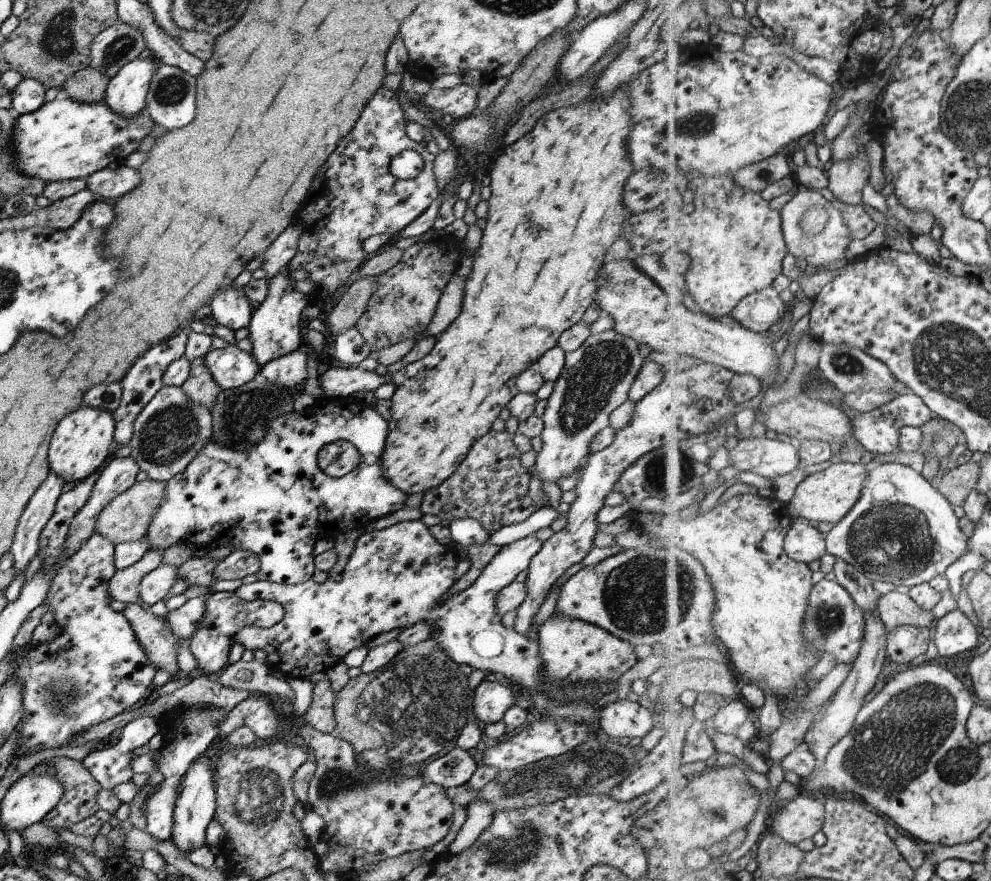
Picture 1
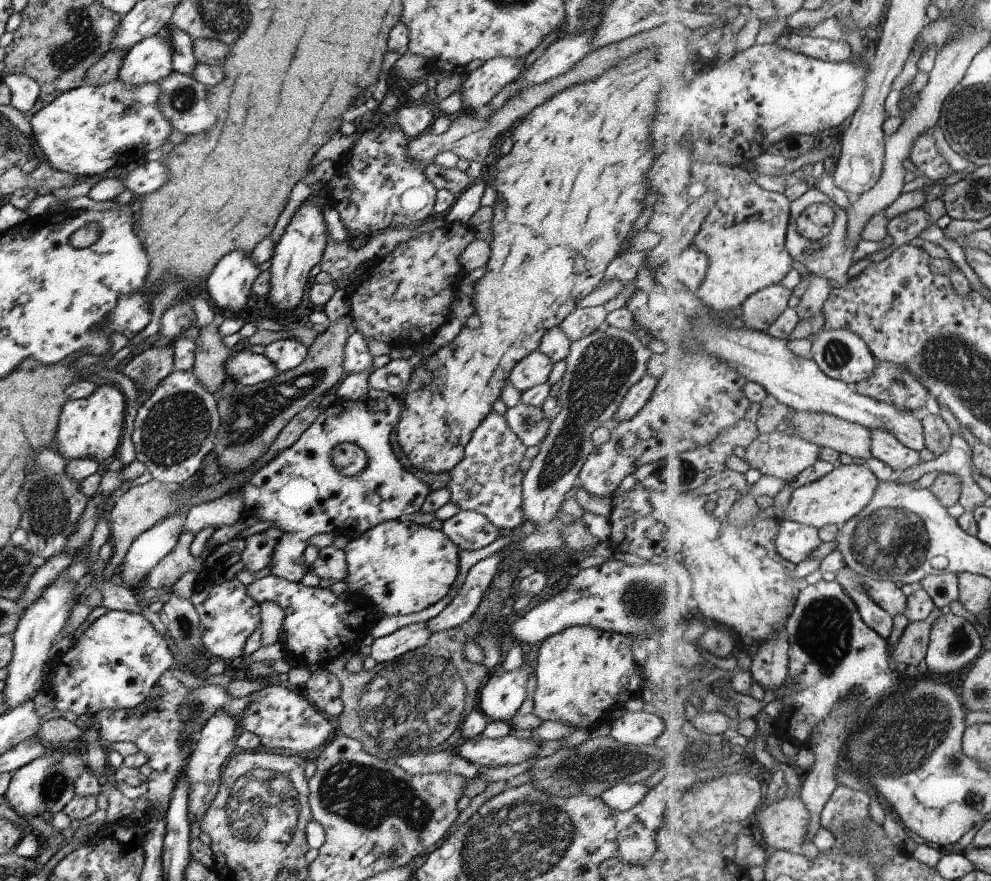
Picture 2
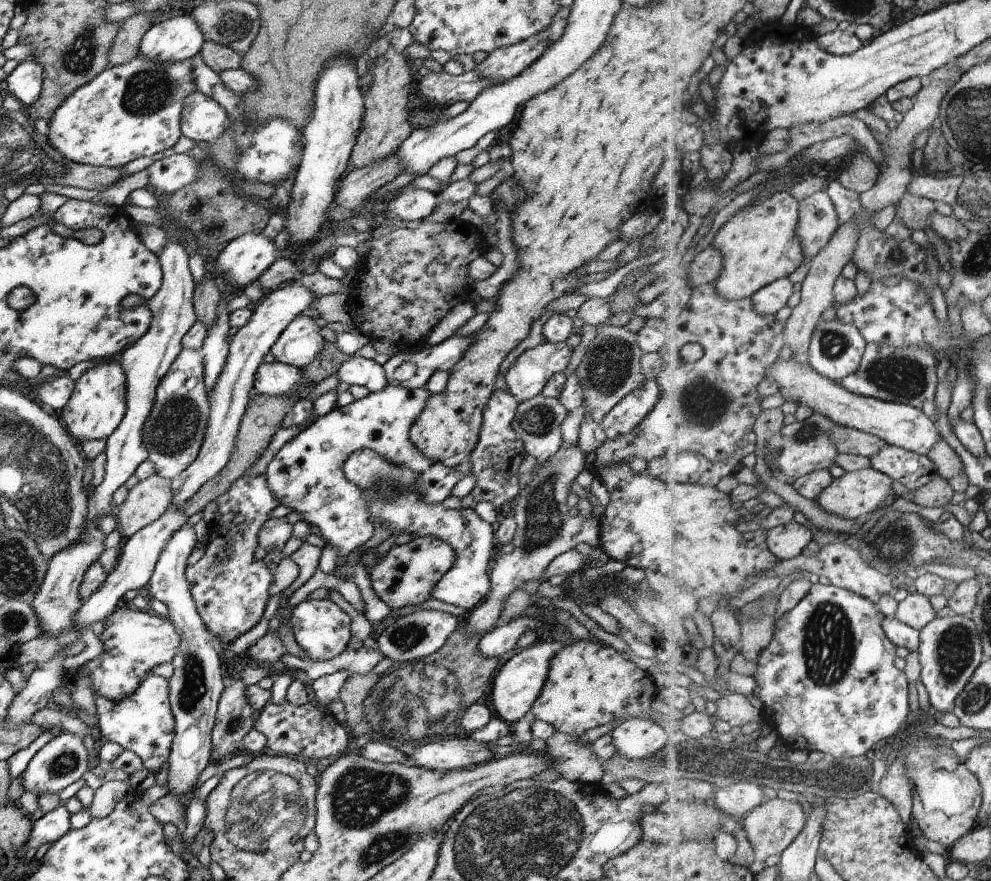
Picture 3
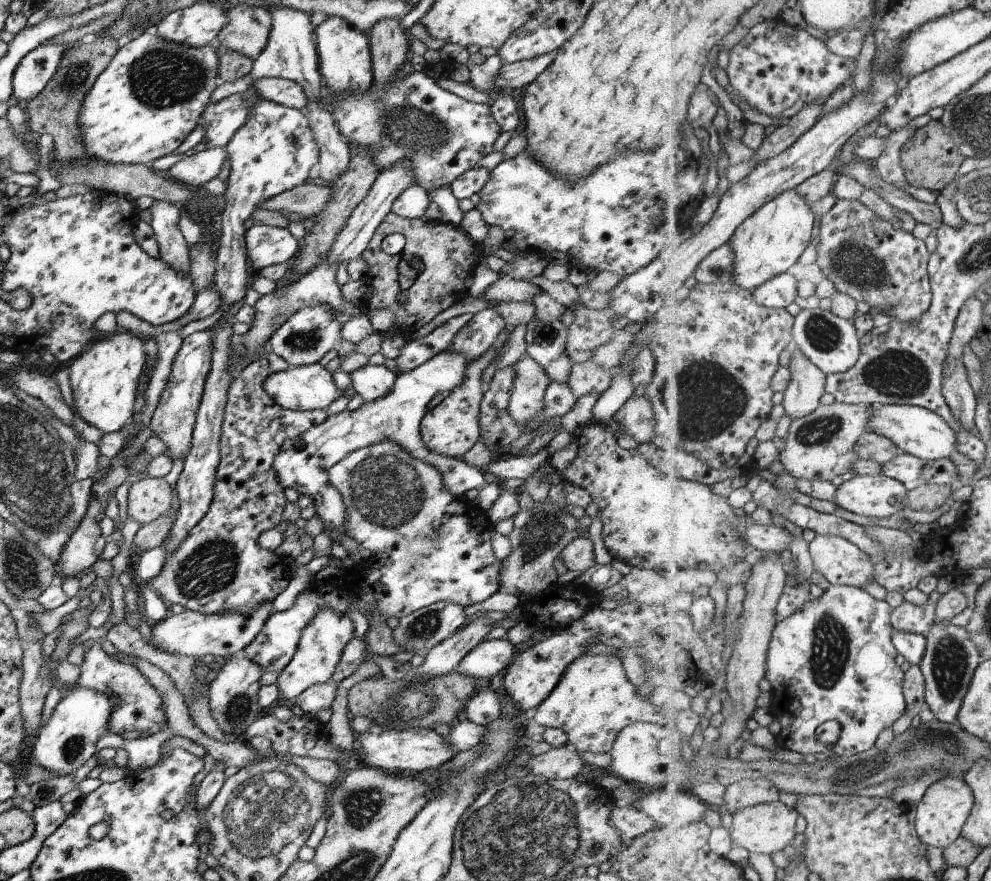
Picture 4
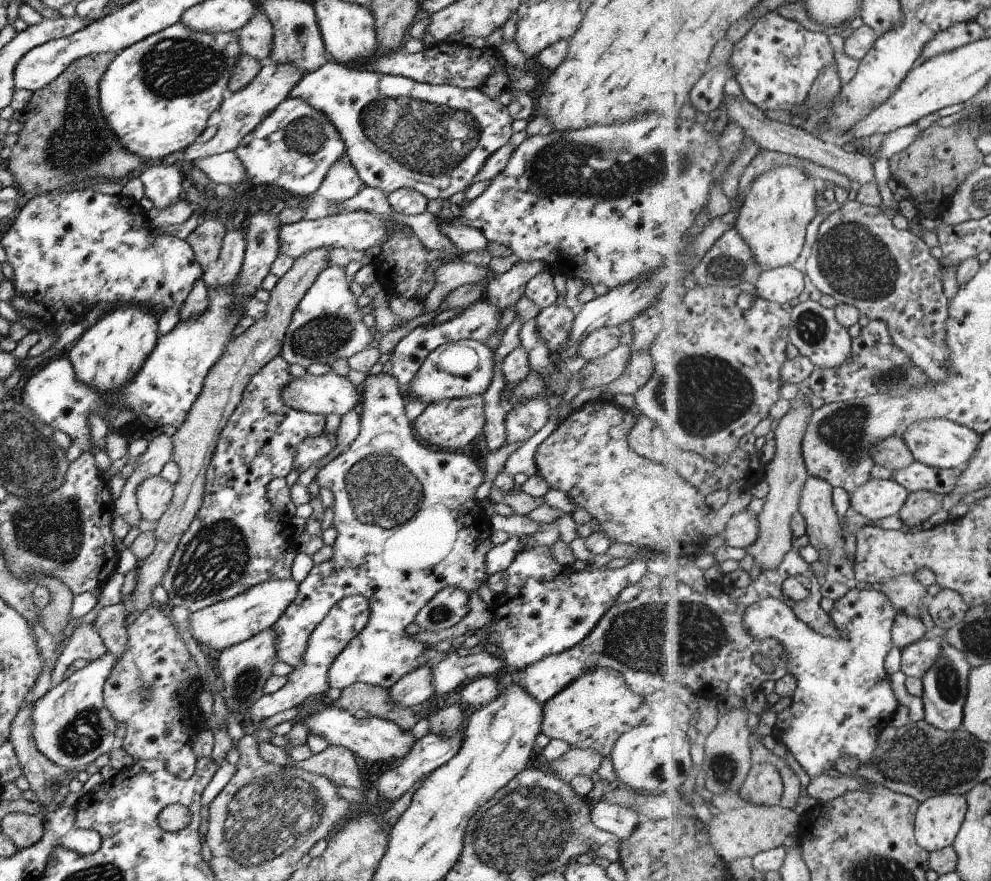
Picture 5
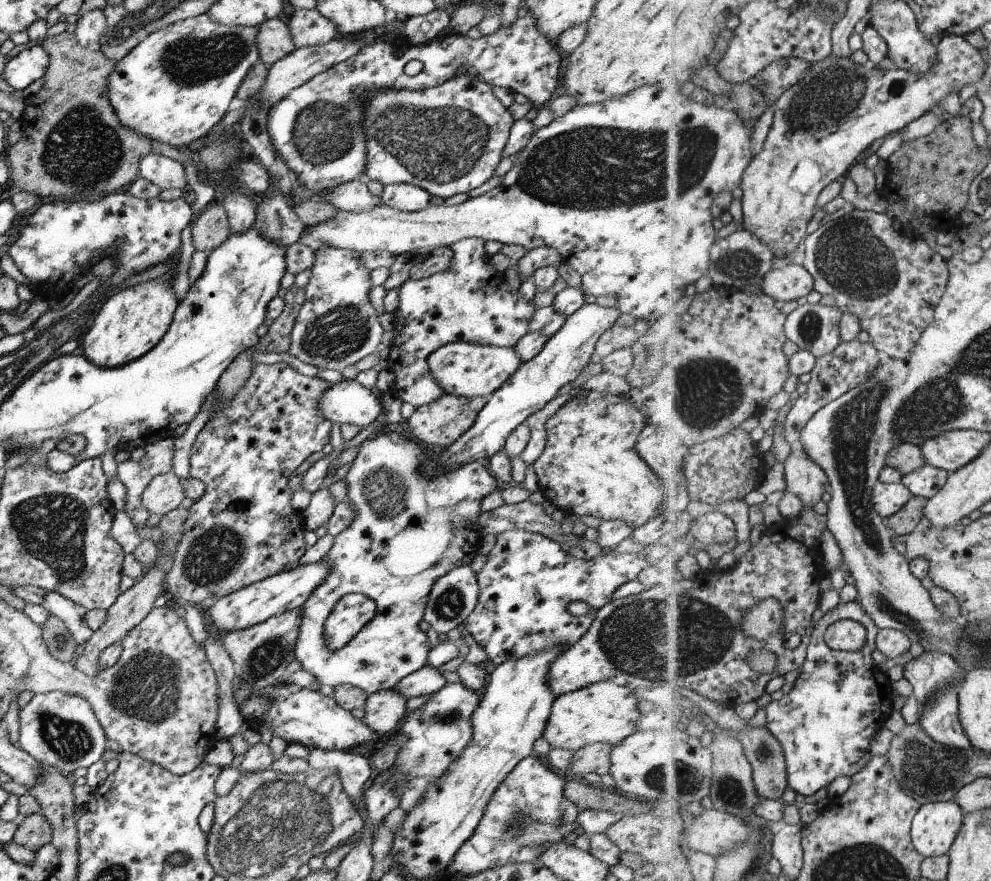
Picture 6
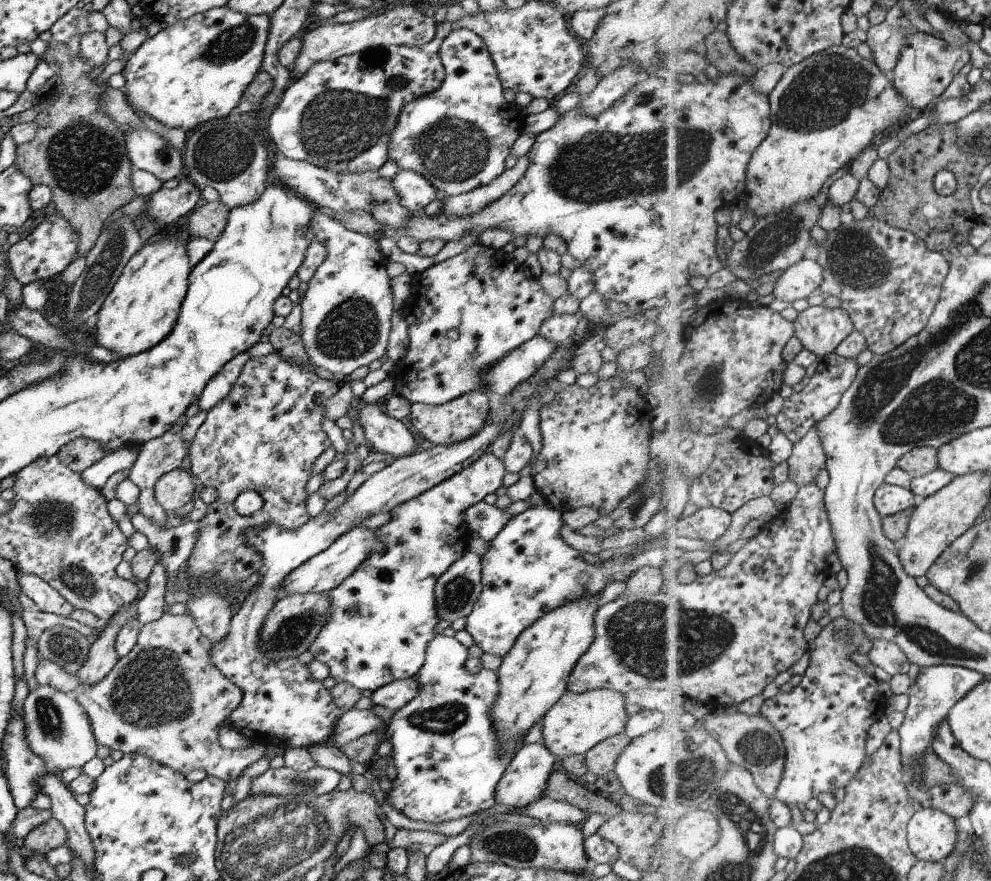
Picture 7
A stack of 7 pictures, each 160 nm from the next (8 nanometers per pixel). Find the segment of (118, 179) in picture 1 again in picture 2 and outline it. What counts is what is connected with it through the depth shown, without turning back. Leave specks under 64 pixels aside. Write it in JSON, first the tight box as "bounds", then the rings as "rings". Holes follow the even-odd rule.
{"bounds":[119,161,167,196],"rings":[[[147,161],[119,178],[129,192],[141,196],[157,190],[167,180],[167,170],[159,162]]]}

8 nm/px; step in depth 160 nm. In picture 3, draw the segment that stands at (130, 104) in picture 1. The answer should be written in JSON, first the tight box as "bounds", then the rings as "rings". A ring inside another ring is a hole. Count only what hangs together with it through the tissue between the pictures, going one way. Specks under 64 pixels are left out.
{"bounds":[139,11,205,62],"rings":[[[187,11],[172,15],[151,25],[139,42],[139,56],[157,62],[181,62],[198,55],[205,42],[199,24]]]}

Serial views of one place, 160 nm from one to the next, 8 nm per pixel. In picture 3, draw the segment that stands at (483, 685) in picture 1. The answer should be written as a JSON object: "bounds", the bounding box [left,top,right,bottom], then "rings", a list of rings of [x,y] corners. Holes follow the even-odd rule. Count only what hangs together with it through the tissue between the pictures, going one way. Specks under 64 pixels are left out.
{"bounds":[491,637,557,725],"rings":[[[542,637],[532,646],[514,654],[510,653],[504,659],[491,684],[491,706],[502,722],[512,725],[531,709],[547,678],[549,662],[557,653],[557,644],[547,637]]]}

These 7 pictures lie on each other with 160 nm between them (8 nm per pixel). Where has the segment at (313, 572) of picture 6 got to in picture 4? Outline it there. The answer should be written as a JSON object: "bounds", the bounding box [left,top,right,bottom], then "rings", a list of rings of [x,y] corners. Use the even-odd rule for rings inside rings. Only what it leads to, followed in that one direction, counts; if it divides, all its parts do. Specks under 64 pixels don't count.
{"bounds":[150,602,271,660],"rings":[[[263,602],[263,604],[255,606],[251,612],[247,612],[247,614],[235,614],[235,610],[223,610],[221,614],[200,614],[194,611],[184,611],[181,614],[169,616],[169,618],[165,618],[163,621],[159,620],[157,624],[154,624],[150,628],[151,645],[153,644],[154,648],[163,653],[190,657],[194,660],[217,658],[217,656],[228,659],[231,656],[239,654],[245,646],[249,645],[251,640],[254,640],[270,616],[270,609],[271,602]]]}

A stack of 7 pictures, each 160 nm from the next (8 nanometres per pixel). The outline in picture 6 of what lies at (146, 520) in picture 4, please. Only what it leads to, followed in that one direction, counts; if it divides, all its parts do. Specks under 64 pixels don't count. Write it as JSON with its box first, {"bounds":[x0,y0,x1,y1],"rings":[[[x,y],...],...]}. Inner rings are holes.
{"bounds":[140,471,183,516],"rings":[[[170,471],[152,478],[140,495],[140,502],[150,514],[162,516],[175,510],[183,498],[180,480]]]}

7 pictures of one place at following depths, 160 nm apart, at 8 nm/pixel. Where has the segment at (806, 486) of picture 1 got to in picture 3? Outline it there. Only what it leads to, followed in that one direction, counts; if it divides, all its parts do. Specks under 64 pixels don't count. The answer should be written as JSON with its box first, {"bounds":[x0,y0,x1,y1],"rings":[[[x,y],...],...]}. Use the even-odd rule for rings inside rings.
{"bounds":[817,467,895,521],"rings":[[[871,467],[859,470],[859,472],[845,473],[835,479],[829,488],[825,488],[821,492],[817,504],[826,513],[837,515],[841,519],[855,519],[857,521],[861,516],[867,516],[867,514],[873,514],[881,508],[885,508],[886,505],[883,504],[889,500],[891,494],[895,495],[893,479]]]}

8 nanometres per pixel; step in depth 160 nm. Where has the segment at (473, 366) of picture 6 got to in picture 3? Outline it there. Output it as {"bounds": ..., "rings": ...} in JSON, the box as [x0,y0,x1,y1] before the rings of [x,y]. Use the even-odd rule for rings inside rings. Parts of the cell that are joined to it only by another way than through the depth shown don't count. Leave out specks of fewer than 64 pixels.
{"bounds":[264,384,462,577],"rings":[[[388,384],[383,390],[371,391],[364,398],[354,400],[343,407],[334,407],[323,417],[314,420],[305,430],[285,442],[267,464],[264,472],[267,489],[275,494],[279,505],[287,506],[292,512],[297,512],[301,516],[301,521],[309,527],[318,528],[325,542],[324,546],[327,549],[336,549],[337,558],[332,576],[341,577],[341,568],[350,563],[347,554],[361,547],[373,535],[371,518],[367,514],[367,506],[363,501],[361,490],[355,484],[347,482],[342,476],[341,466],[349,454],[359,449],[370,449],[395,466],[409,468],[413,474],[417,474],[417,480],[419,480],[417,492],[423,494],[425,502],[441,503],[450,496],[452,488],[462,478],[455,468],[443,466],[420,454],[409,441],[409,428],[423,410],[427,398],[429,398],[429,392],[424,387],[403,388],[400,385]]]}

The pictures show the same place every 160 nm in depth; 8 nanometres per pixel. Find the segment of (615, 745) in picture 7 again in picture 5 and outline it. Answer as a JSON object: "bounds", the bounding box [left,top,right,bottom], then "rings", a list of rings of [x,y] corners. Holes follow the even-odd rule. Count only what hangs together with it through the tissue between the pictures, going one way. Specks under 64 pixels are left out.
{"bounds":[548,748,601,783],"rings":[[[570,748],[565,754],[551,760],[548,764],[562,782],[569,783],[575,776],[590,777],[595,774],[601,760],[601,754],[591,748]]]}

